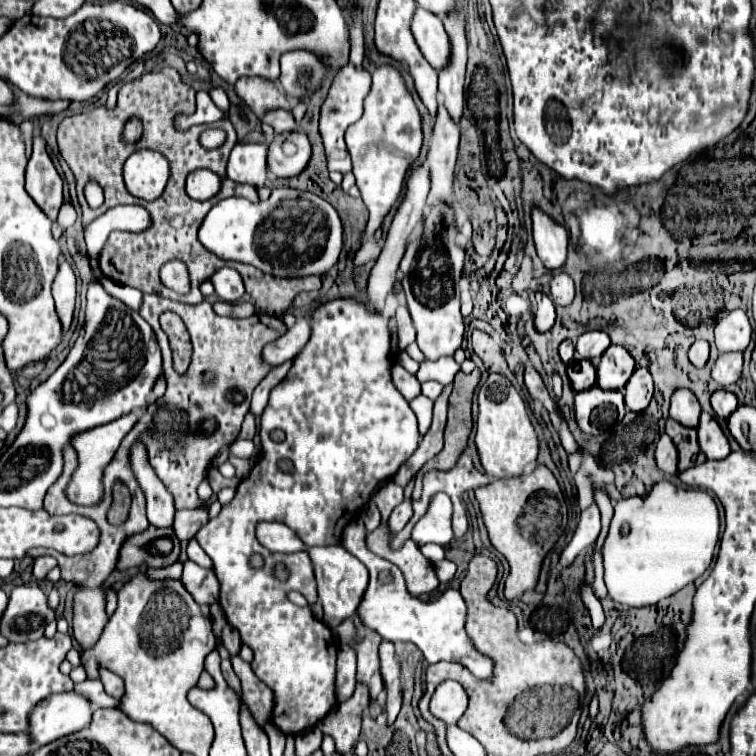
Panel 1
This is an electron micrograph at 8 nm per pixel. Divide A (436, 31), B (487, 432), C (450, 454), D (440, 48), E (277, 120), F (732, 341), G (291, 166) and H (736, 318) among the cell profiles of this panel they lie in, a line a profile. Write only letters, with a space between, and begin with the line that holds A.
A D
B
C
E
F H
G

